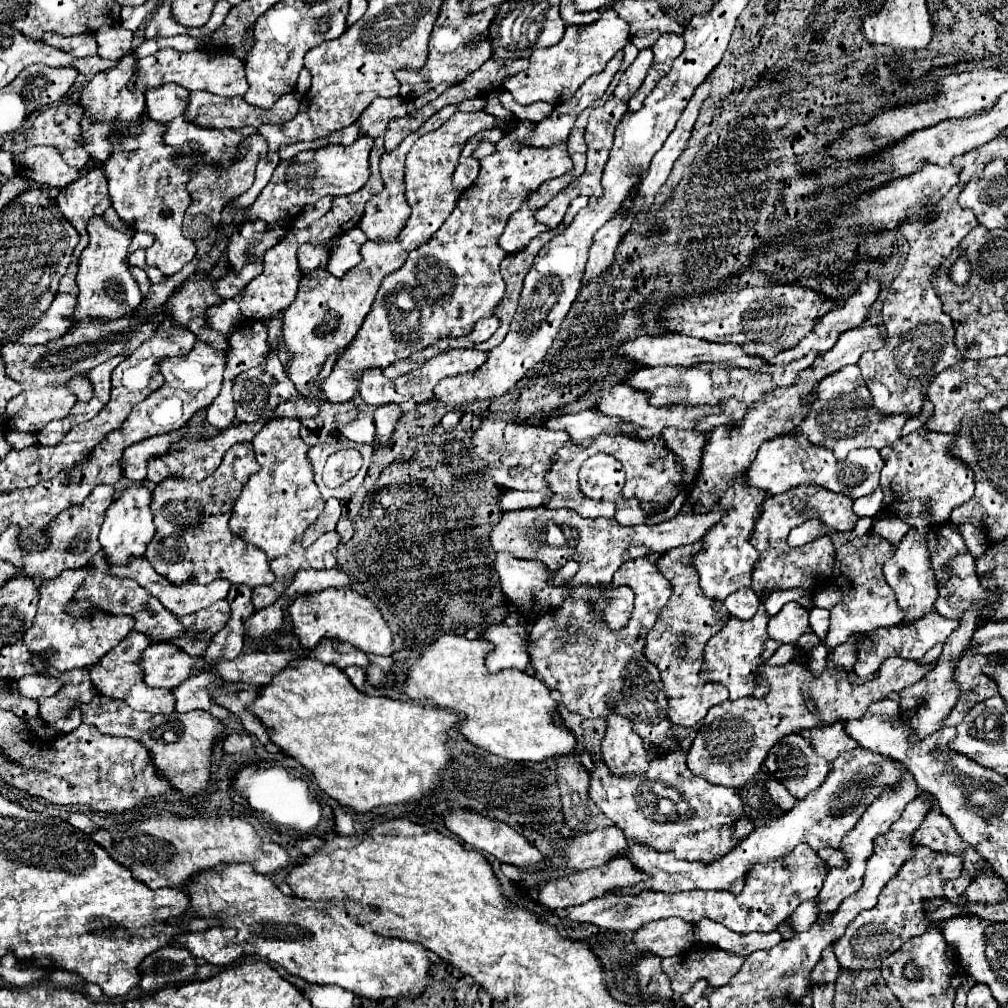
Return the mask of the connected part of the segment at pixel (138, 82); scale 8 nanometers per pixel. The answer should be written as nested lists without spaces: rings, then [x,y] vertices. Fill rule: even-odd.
[[[161,49],[155,55],[149,55],[145,59],[139,59],[135,65],[133,79],[129,83],[129,89],[147,93],[153,87],[163,87],[167,83],[175,83],[185,87],[187,91],[209,91],[219,97],[235,97],[235,95],[245,95],[247,91],[247,81],[245,81],[245,69],[243,61],[237,59],[231,53],[221,53],[221,55],[207,55],[205,51],[191,51],[191,53],[179,53],[171,49]]]

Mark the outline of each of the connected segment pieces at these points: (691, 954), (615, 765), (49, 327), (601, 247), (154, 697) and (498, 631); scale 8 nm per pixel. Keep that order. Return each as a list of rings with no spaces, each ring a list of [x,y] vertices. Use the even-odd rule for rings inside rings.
[[[719,947],[693,949],[675,957],[663,959],[661,967],[671,979],[675,995],[687,993],[697,979],[707,979],[709,985],[719,987],[731,981],[741,969],[743,957]]]
[[[621,715],[607,717],[607,733],[601,741],[603,763],[615,773],[645,773],[649,769],[643,739],[633,731],[633,723]]]
[[[57,295],[51,303],[51,307],[41,315],[33,327],[25,329],[23,333],[17,333],[13,341],[17,343],[27,343],[27,345],[37,345],[37,343],[47,343],[55,337],[61,337],[69,327],[71,327],[71,317],[75,309],[75,297],[73,295]]]
[[[627,199],[623,207],[617,211],[617,215],[607,221],[595,235],[593,235],[593,245],[589,249],[589,259],[583,275],[583,285],[591,283],[597,275],[601,275],[613,261],[615,249],[621,241],[623,235],[623,221],[625,221],[625,211],[631,207],[631,201]]]
[[[129,631],[125,639],[113,651],[105,653],[93,667],[89,667],[91,681],[97,687],[101,695],[115,697],[127,701],[127,705],[135,711],[147,711],[147,713],[173,713],[173,693],[169,689],[151,689],[143,681],[143,671],[141,671],[141,651],[149,647],[151,641],[139,633],[139,631]]]
[[[491,625],[483,637],[495,645],[495,651],[491,651],[487,659],[487,667],[491,673],[497,673],[501,669],[521,669],[533,675],[523,625]]]

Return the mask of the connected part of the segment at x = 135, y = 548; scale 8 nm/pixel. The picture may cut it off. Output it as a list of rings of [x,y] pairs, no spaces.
[[[131,485],[127,487],[119,499],[115,499],[107,513],[105,521],[101,525],[99,533],[99,543],[103,545],[105,557],[111,559],[115,565],[125,565],[131,557],[139,557],[145,553],[147,543],[155,535],[155,525],[153,525],[153,511],[151,511],[151,489],[147,485]]]

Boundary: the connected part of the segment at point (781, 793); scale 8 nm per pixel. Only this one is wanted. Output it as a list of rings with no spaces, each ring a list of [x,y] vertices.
[[[765,775],[765,785],[767,785],[767,791],[769,791],[771,799],[775,801],[775,805],[781,807],[783,811],[791,811],[793,805],[797,805],[797,799],[785,787],[781,787],[781,783],[777,779],[773,779],[771,775]]]

